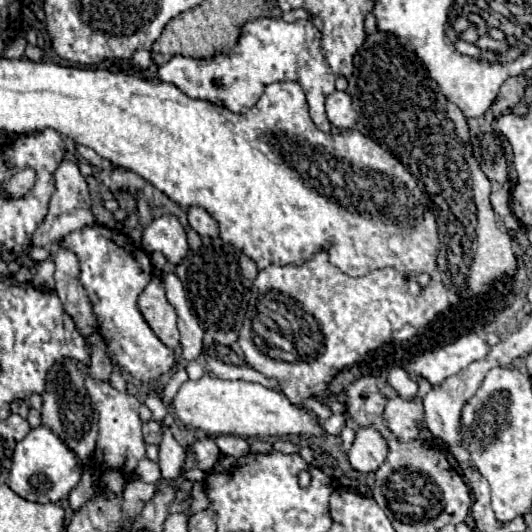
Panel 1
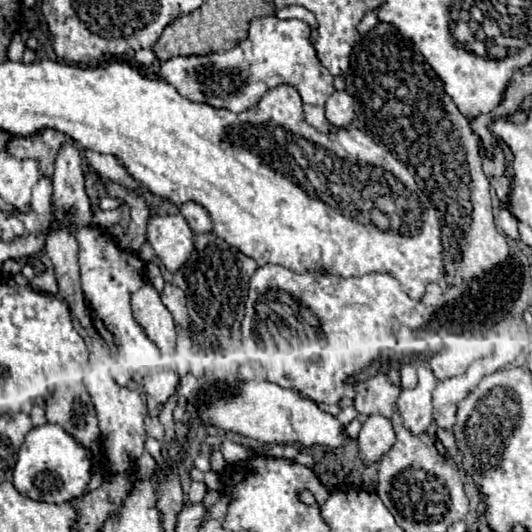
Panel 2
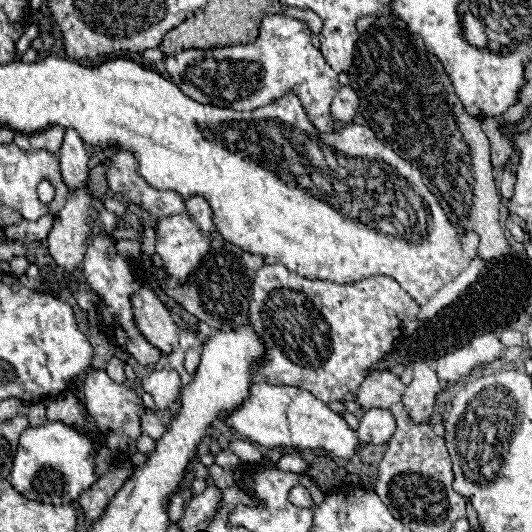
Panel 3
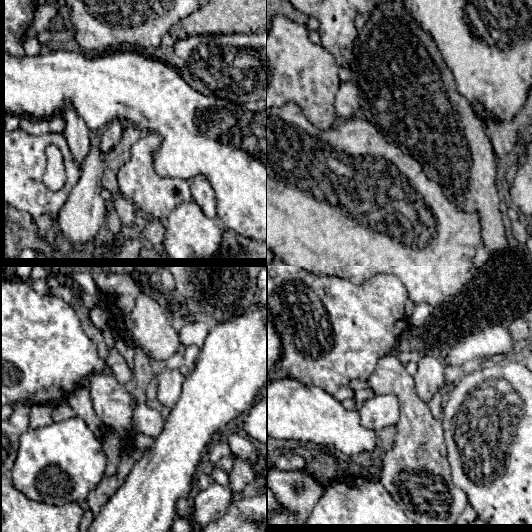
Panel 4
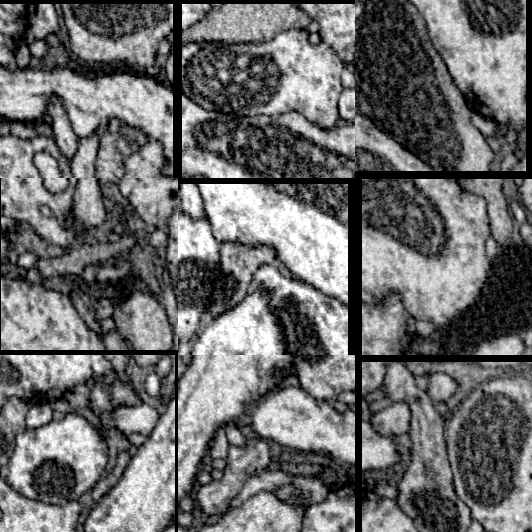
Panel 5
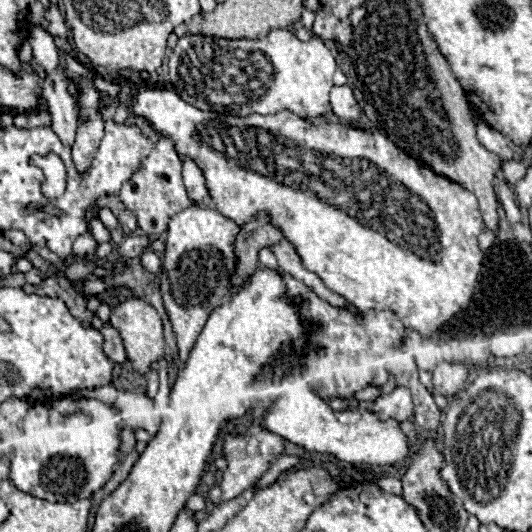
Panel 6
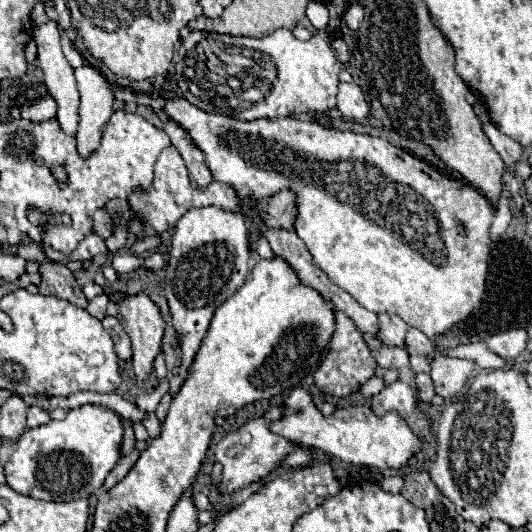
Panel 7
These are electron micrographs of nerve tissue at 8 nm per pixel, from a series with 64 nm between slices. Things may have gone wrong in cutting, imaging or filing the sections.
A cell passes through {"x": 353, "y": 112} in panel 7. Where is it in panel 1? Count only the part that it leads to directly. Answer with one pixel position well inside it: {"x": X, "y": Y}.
{"x": 340, "y": 107}

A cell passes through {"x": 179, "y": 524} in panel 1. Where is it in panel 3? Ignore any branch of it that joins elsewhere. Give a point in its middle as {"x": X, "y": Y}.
{"x": 199, "y": 514}

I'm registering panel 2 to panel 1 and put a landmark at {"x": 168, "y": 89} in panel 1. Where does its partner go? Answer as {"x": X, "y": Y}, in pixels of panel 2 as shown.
{"x": 165, "y": 90}

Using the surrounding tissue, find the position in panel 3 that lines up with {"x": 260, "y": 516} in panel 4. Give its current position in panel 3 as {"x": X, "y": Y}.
{"x": 258, "y": 515}

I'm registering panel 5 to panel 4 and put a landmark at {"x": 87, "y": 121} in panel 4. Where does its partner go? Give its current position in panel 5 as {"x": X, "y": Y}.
{"x": 77, "y": 133}

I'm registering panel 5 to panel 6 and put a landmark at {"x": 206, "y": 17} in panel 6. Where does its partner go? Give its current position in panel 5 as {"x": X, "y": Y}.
{"x": 214, "y": 19}

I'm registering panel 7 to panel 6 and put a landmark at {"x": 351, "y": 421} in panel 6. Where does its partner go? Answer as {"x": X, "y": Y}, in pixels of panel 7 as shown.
{"x": 347, "y": 422}

